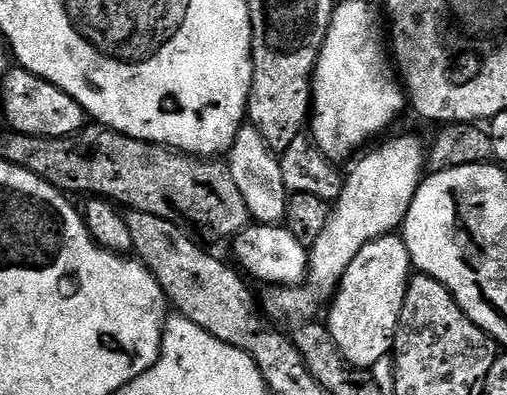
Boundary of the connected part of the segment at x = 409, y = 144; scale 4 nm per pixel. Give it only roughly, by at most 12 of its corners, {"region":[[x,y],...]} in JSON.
{"region":[[395,138],[346,175],[309,247],[303,284],[267,310],[311,320],[353,256],[398,231],[425,177],[425,146]]}

